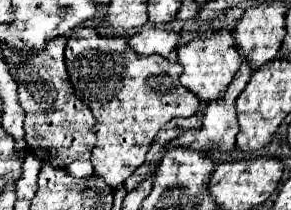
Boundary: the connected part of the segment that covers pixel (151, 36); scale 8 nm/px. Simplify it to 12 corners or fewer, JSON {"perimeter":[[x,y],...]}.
{"perimeter":[[145,27],[129,39],[137,55],[167,57],[177,33]]}

